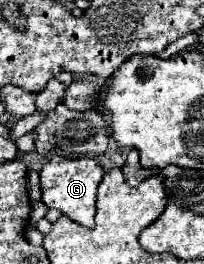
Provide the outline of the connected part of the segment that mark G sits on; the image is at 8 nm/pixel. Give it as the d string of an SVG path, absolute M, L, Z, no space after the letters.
M53 155L49 163L45 163L41 171L41 201L49 209L59 209L71 221L93 227L95 225L95 205L97 205L97 187L103 179L103 169L95 159L65 159L61 155Z

